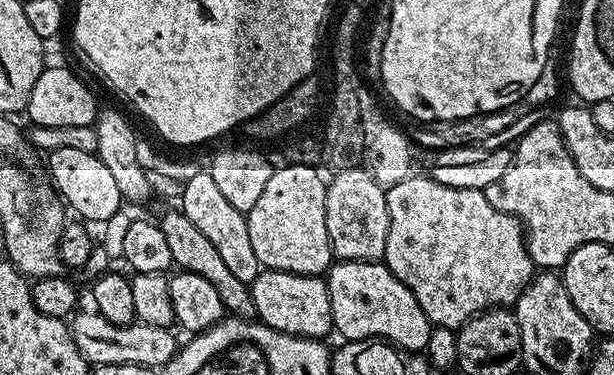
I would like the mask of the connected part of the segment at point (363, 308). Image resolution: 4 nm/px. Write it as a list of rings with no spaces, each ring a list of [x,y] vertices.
[[[336,261],[326,272],[326,282],[330,293],[330,313],[335,334],[344,341],[353,339],[371,339],[387,341],[400,348],[401,351],[420,353],[430,341],[433,325],[422,313],[422,305],[390,273],[390,269],[382,261],[367,263],[366,261]]]

